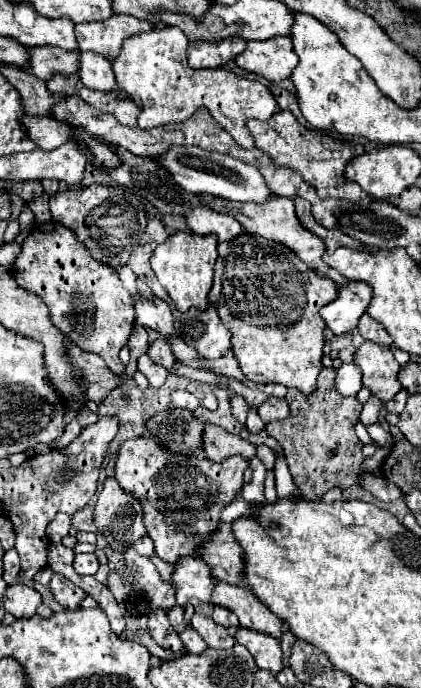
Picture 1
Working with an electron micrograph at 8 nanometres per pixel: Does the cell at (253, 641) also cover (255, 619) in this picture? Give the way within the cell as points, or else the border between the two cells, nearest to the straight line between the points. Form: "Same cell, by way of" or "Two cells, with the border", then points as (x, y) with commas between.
Two cells, with the border (240, 625), (243, 628), (256, 630), (257, 632), (263, 634), (270, 634), (272, 637), (280, 639)

